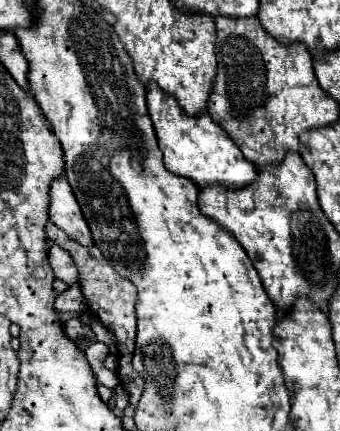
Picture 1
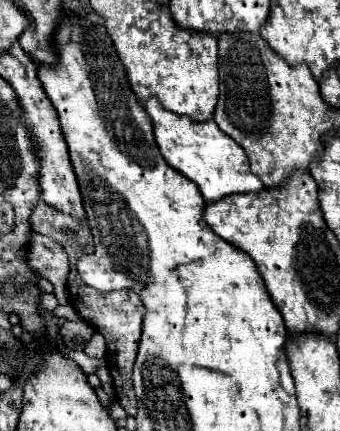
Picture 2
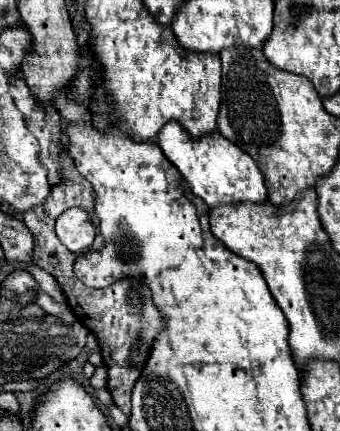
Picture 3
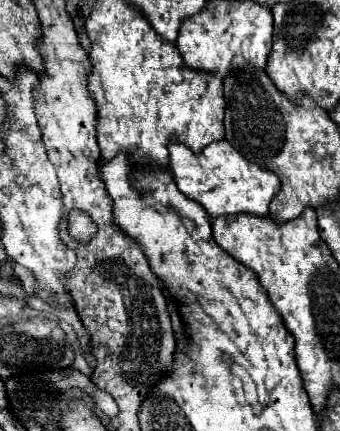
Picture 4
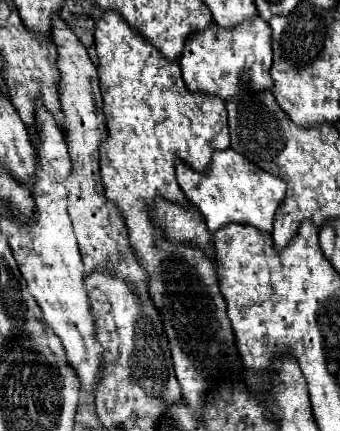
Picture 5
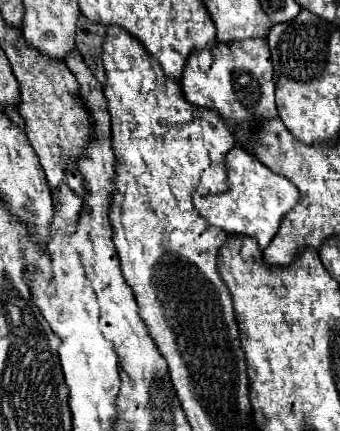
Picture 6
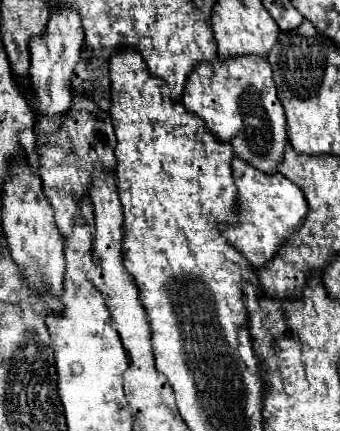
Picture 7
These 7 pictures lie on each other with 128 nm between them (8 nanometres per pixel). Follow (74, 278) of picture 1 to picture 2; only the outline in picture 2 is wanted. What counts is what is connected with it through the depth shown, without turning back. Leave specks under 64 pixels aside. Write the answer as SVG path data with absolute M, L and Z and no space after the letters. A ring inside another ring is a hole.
M32 234L28 264L36 274L40 274L48 282L52 282L58 302L66 304L68 302L66 280L68 280L68 272L70 272L70 262L68 262L66 250L48 236Z

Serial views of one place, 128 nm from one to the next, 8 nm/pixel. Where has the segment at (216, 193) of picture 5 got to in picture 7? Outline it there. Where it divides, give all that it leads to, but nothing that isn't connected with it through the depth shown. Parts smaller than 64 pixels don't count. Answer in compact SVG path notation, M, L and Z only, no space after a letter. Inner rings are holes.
M232 158L232 176L234 184L238 188L238 202L236 202L236 212L238 212L238 222L236 224L222 224L220 232L226 236L226 240L244 254L244 258L254 266L260 268L272 256L278 252L280 244L288 240L292 230L300 226L306 218L308 206L302 190L290 182L282 174L266 174L246 160Z

